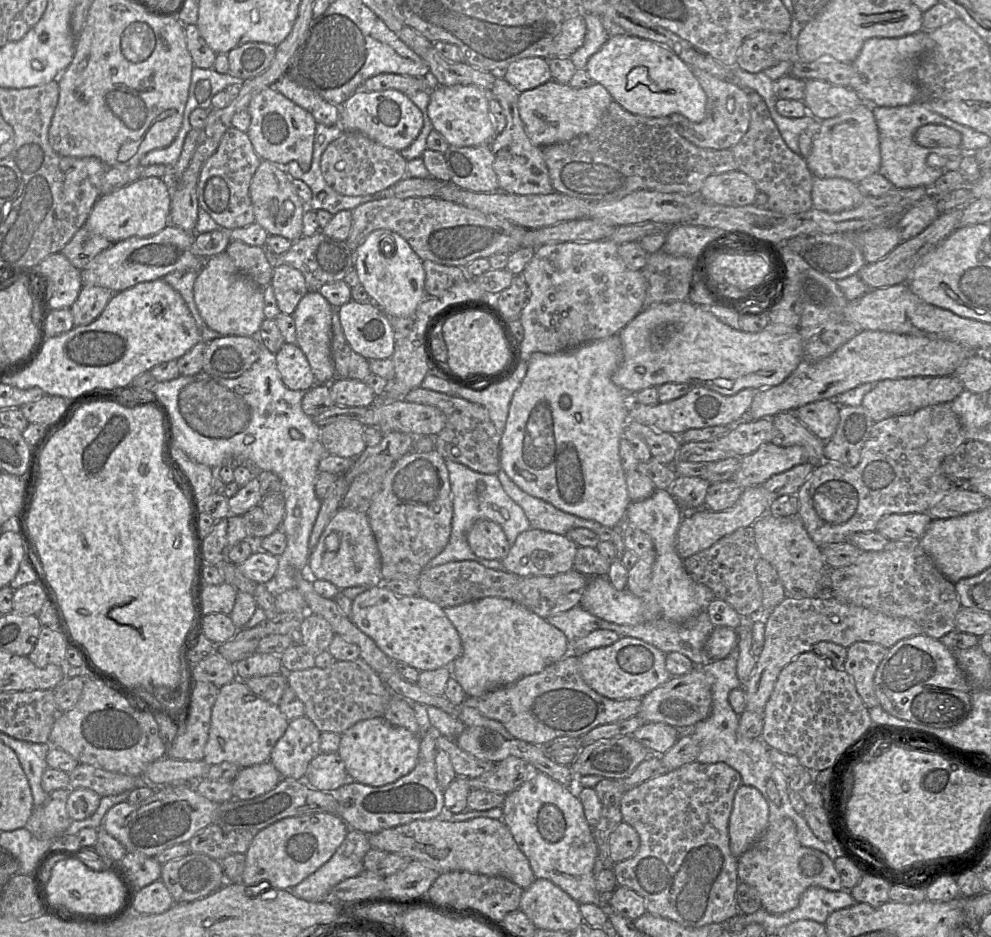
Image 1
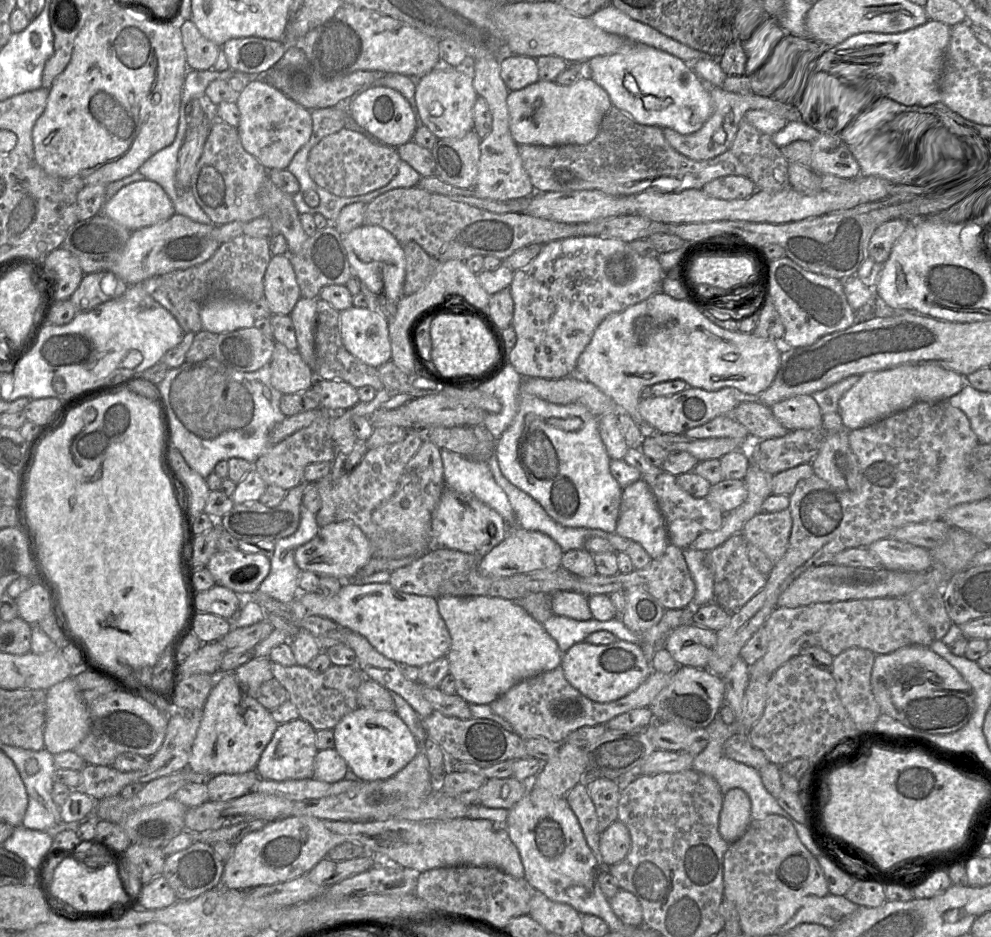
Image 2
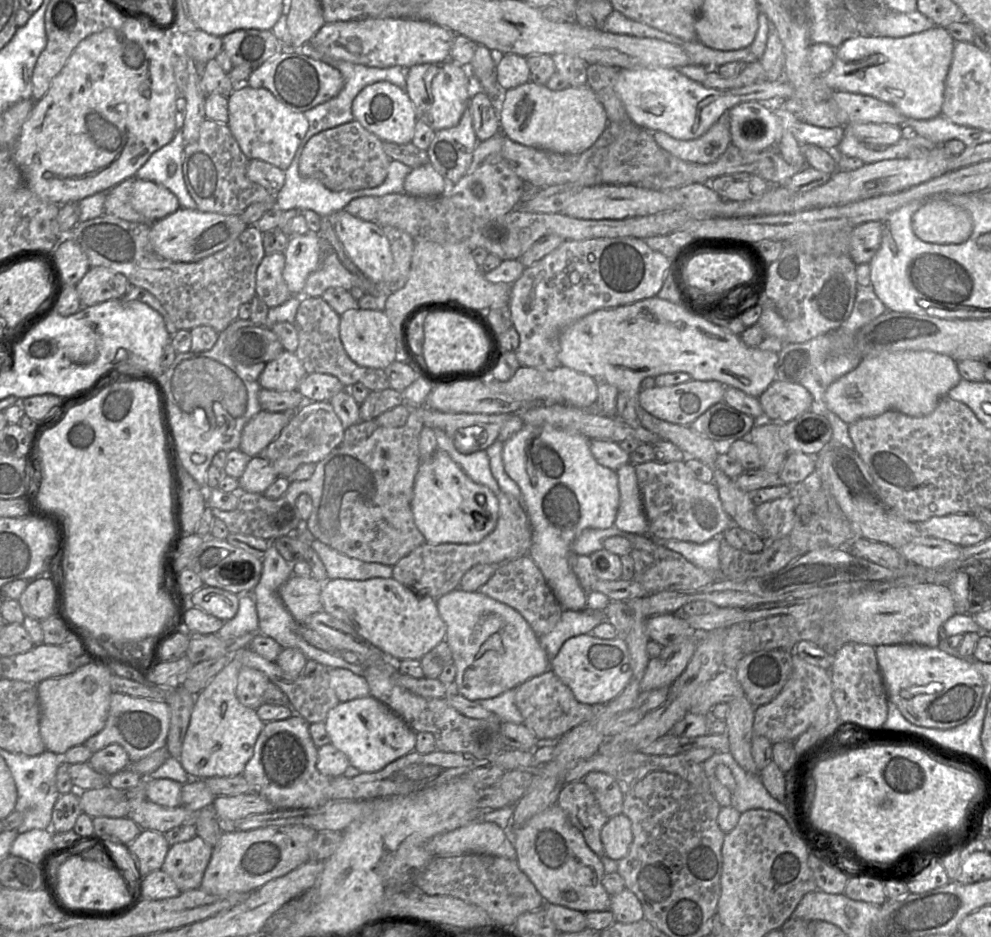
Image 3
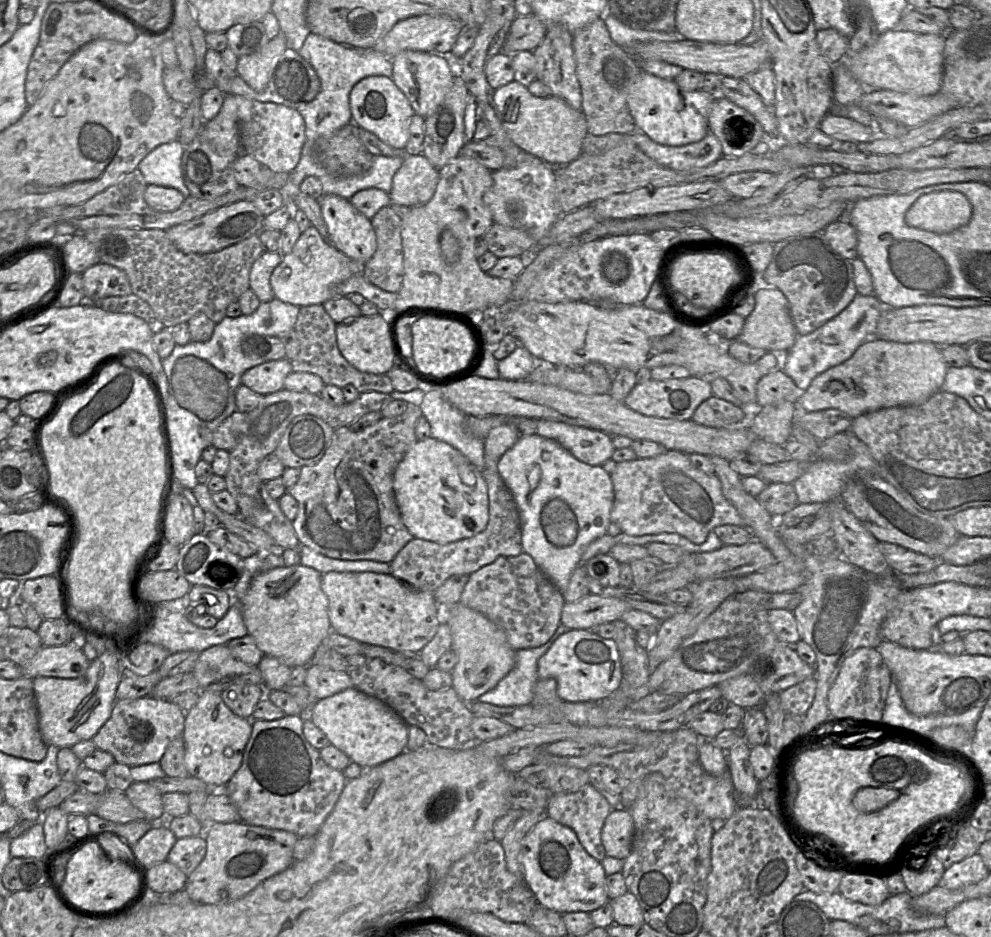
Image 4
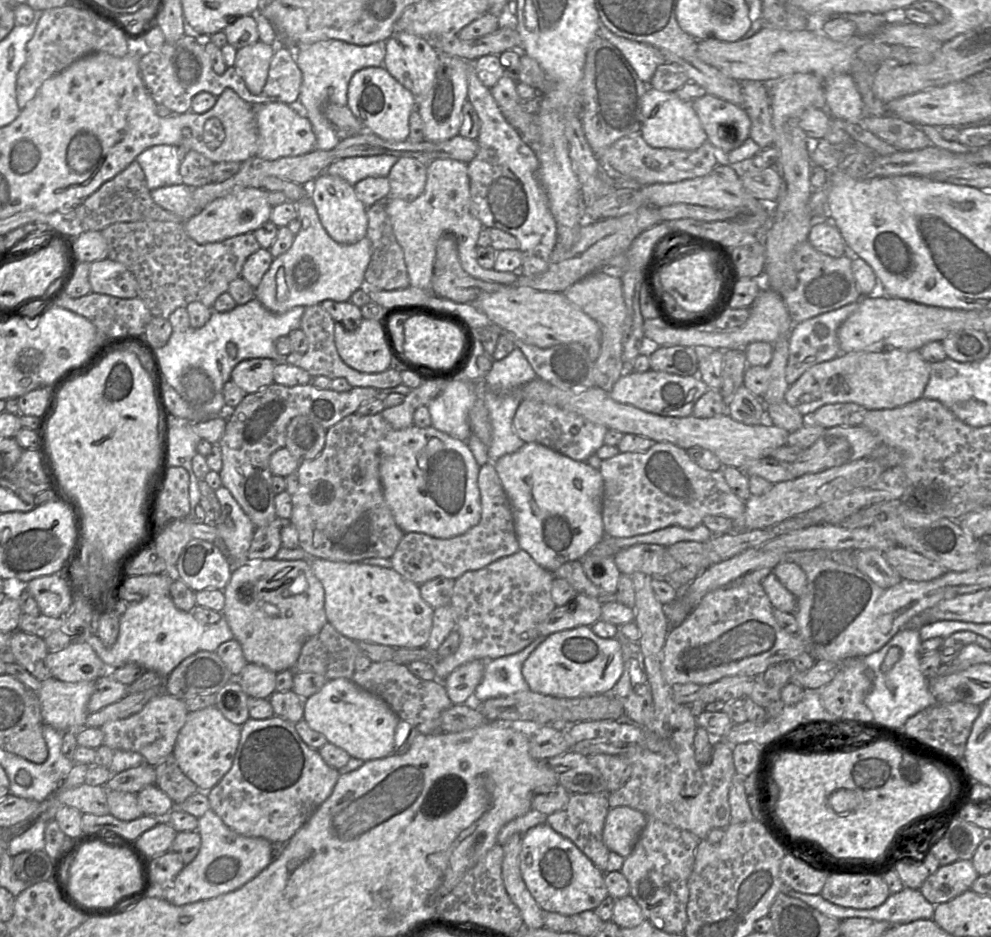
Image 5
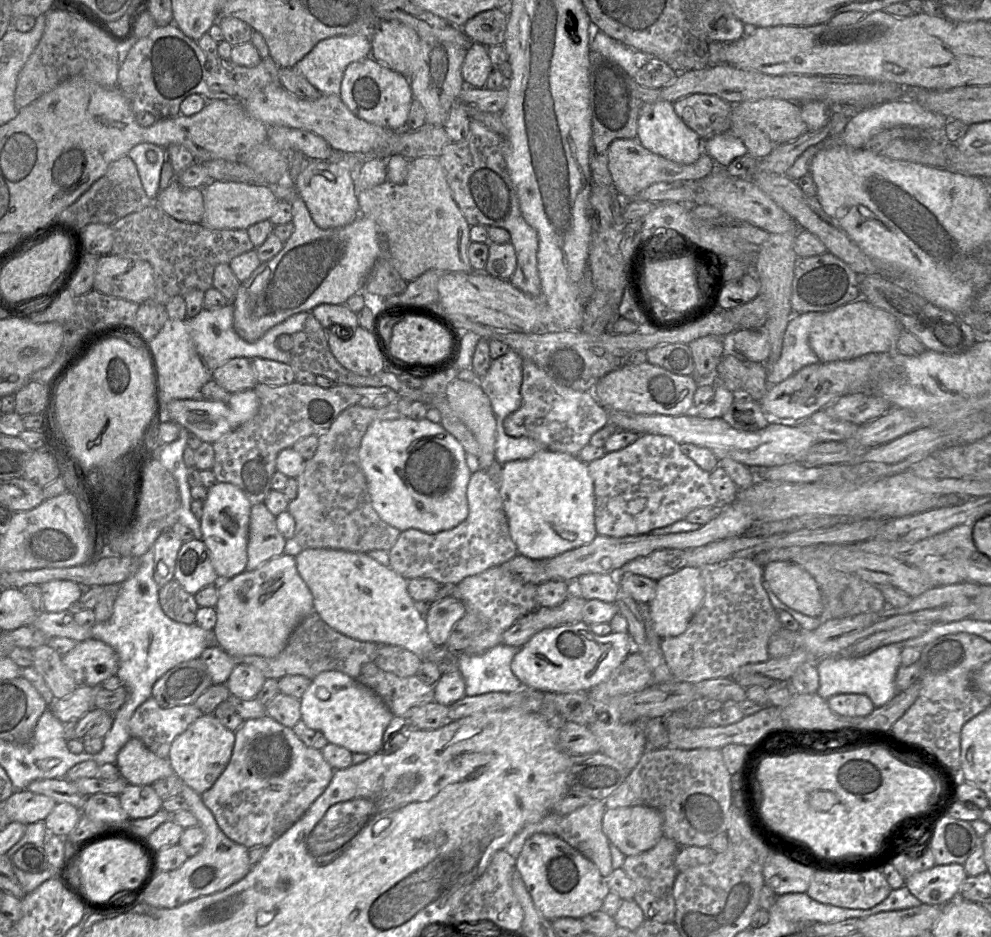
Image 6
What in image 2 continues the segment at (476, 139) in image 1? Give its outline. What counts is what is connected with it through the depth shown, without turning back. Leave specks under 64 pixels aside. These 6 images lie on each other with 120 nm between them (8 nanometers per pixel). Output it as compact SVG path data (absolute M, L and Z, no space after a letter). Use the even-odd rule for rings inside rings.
M435 67L416 80L415 104L420 121L438 139L462 138L473 130L473 107L477 98L472 76L453 67Z

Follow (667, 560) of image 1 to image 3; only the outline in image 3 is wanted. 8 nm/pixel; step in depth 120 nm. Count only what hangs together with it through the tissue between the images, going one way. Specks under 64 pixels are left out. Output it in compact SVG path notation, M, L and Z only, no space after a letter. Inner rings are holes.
M627 463L621 466L616 473L620 491L620 505L614 527L636 535L649 535L648 521L637 482L635 465Z

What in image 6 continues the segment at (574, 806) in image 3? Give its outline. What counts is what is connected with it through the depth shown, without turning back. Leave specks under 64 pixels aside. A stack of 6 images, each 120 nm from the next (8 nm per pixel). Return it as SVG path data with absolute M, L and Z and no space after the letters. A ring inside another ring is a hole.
M591 800L563 816L558 836L592 861L601 875L608 878L614 869L609 840L602 826L605 810L604 801Z

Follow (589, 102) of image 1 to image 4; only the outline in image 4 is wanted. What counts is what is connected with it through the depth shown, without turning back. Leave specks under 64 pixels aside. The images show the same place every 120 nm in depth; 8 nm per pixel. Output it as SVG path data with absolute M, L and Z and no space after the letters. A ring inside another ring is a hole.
M516 81L495 89L493 100L505 132L523 151L554 167L566 165L582 154L583 140L588 131L581 110L573 109L564 100L553 95L538 98Z

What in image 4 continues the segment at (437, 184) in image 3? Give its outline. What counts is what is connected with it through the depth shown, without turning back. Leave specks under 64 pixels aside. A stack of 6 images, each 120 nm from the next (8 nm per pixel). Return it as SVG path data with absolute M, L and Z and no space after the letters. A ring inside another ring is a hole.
M422 154L405 155L401 167L393 176L389 193L391 204L413 207L427 203L433 197L439 180L439 170Z

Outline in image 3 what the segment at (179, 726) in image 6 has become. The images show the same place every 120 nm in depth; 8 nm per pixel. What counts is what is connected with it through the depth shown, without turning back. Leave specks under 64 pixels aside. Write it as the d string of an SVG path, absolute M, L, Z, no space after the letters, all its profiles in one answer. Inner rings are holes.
M112 692L104 728L83 745L95 753L110 744L119 744L134 763L166 745L169 727L170 708L167 703Z

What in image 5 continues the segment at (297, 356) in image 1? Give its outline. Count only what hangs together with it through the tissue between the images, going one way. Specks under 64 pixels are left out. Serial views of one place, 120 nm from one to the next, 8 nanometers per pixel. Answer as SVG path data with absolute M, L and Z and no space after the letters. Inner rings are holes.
M265 358L244 360L232 370L230 380L247 394L255 393L274 383L275 365L275 361Z

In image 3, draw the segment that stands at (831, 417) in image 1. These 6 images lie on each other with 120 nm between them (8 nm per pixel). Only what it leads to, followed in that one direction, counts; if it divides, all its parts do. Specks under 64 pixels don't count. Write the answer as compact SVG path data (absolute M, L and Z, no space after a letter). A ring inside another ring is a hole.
M774 380L758 400L764 419L778 423L790 422L813 408L811 394L799 383Z

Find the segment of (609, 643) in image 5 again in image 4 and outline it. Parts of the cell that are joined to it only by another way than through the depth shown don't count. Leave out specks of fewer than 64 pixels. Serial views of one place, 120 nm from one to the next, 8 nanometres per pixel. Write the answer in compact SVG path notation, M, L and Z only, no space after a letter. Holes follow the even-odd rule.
M572 629L560 635L537 662L539 679L552 678L557 682L557 694L567 702L600 702L616 692L622 682L622 667L617 644L604 639L591 630Z

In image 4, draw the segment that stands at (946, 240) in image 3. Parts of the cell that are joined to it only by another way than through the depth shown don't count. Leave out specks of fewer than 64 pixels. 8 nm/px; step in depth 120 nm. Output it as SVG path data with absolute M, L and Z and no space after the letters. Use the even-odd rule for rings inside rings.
M940 191L918 198L906 212L905 221L909 226L943 234L966 225L971 216L972 206L963 194Z

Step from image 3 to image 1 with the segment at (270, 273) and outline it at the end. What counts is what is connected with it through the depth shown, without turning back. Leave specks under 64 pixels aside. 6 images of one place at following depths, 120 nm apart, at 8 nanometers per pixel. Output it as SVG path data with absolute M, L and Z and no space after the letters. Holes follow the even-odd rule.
M284 263L273 268L270 284L279 310L288 315L293 314L299 301L309 292L303 274Z

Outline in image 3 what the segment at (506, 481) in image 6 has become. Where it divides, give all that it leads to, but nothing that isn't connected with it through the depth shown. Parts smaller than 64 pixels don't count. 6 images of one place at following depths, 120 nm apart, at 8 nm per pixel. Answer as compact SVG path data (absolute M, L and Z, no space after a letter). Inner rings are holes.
M524 425L504 442L503 464L507 475L519 486L524 508L531 524L529 556L537 565L553 595L563 608L582 612L587 608L587 593L581 588L569 565L571 546L587 528L608 529L614 526L620 505L620 491L616 471L599 464L590 449L588 437L545 425Z

